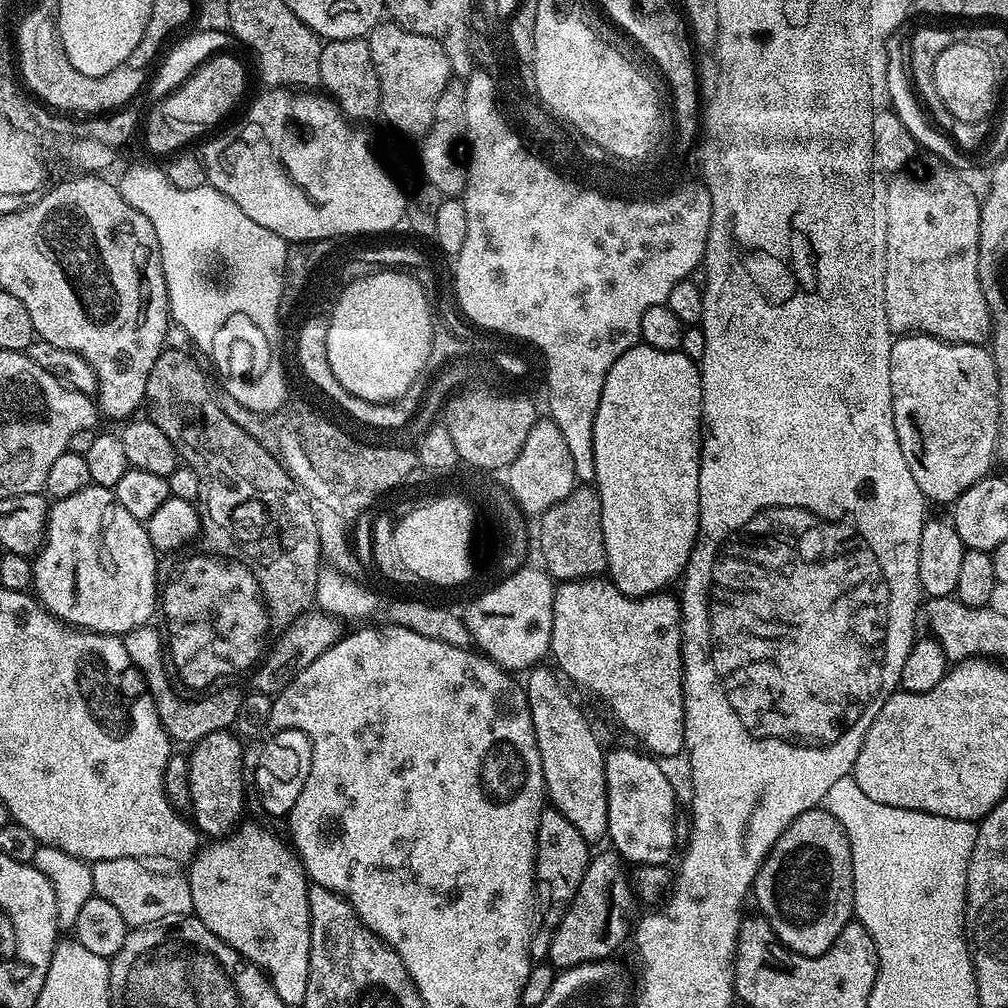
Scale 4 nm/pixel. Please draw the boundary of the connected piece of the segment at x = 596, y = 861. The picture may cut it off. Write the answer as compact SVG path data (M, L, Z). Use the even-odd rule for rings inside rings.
M615 851L600 852L591 857L588 861L588 869L582 878L582 886L578 886L578 890L572 899L568 901L563 909L564 917L560 920L560 925L556 928L556 933L552 936L552 941L548 944L547 963L551 964L557 970L573 968L579 964L589 964L592 960L606 960L613 955L612 951L623 942L629 939L630 929L634 924L634 917L637 915L636 907L638 901L636 893L632 887L629 869L626 867L625 861L616 855Z

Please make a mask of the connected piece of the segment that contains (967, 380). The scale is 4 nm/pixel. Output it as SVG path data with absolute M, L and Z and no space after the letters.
M901 335L892 341L890 386L898 446L902 446L918 490L929 501L951 505L974 482L993 471L998 438L998 374L991 351L979 344L950 344L937 336Z

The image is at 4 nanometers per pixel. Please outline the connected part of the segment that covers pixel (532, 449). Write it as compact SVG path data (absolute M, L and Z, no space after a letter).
M540 424L529 436L528 442L506 469L508 482L506 488L511 492L516 504L528 518L539 518L553 508L562 498L566 498L578 487L574 458L562 438L562 430L553 428L554 424Z

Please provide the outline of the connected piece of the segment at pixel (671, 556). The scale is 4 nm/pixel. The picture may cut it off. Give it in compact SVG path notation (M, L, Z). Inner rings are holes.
M640 342L626 350L610 366L604 379L598 402L598 414L594 414L594 487L602 506L602 538L606 542L608 559L607 575L616 589L624 596L653 596L656 592L671 589L671 584L681 579L684 568L696 544L700 532L700 499L698 498L698 474L700 473L700 445L702 443L702 378L697 361L677 350L667 352Z

